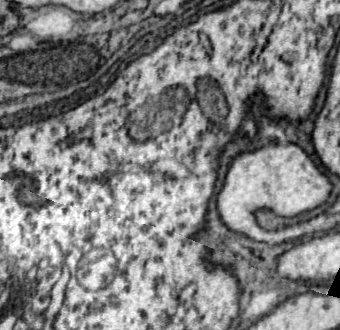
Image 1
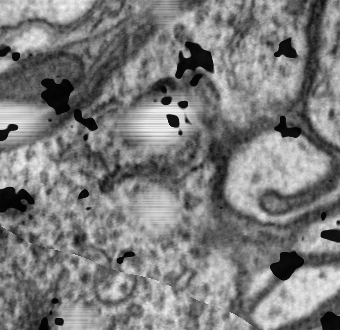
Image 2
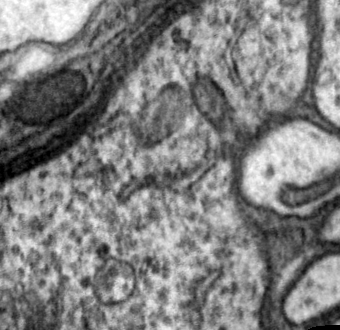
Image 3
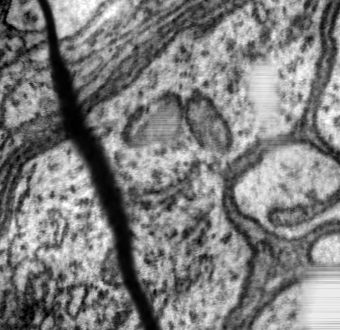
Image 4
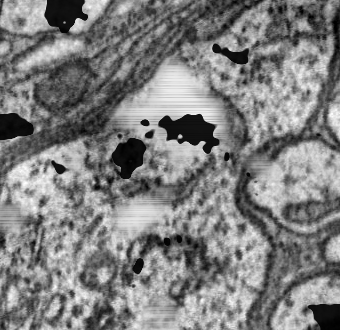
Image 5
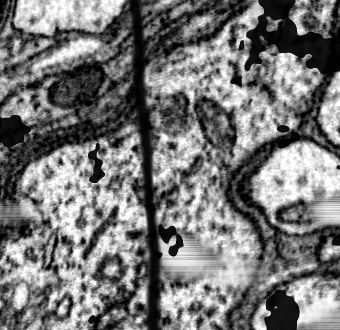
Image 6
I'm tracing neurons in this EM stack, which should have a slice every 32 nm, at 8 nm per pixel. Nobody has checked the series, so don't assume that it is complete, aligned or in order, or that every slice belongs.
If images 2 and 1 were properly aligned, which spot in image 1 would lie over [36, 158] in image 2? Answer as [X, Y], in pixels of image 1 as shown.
[42, 142]

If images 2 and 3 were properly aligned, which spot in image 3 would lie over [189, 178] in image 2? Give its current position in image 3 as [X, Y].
[204, 179]

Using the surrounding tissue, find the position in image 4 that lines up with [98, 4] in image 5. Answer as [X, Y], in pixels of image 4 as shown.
[88, 8]

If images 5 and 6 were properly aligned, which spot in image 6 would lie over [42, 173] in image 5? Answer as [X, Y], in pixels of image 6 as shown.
[56, 173]

